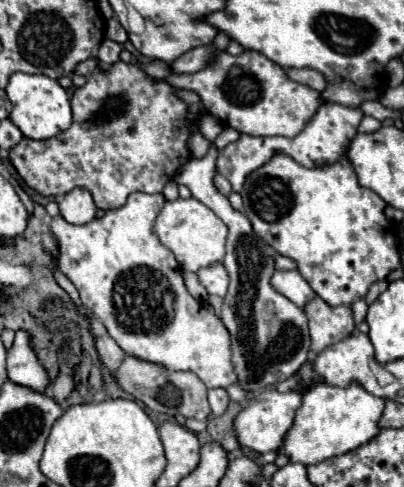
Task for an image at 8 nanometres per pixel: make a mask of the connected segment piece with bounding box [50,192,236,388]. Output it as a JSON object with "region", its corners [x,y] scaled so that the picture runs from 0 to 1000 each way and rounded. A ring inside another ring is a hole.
{"region":[[[332,394],[302,427],[267,431],[257,444],[233,448],[203,464],[168,460],[153,444],[129,448],[124,472],[144,497],[144,550],[198,600],[208,632],[248,653],[272,690],[312,727],[401,747],[416,760],[470,760],[515,797],[564,797],[584,784],[584,768],[569,743],[569,686],[554,665],[515,637],[515,628],[465,604],[450,579],[446,542],[436,538],[431,522],[396,501],[376,472],[406,415],[411,411],[401,398]]]}

